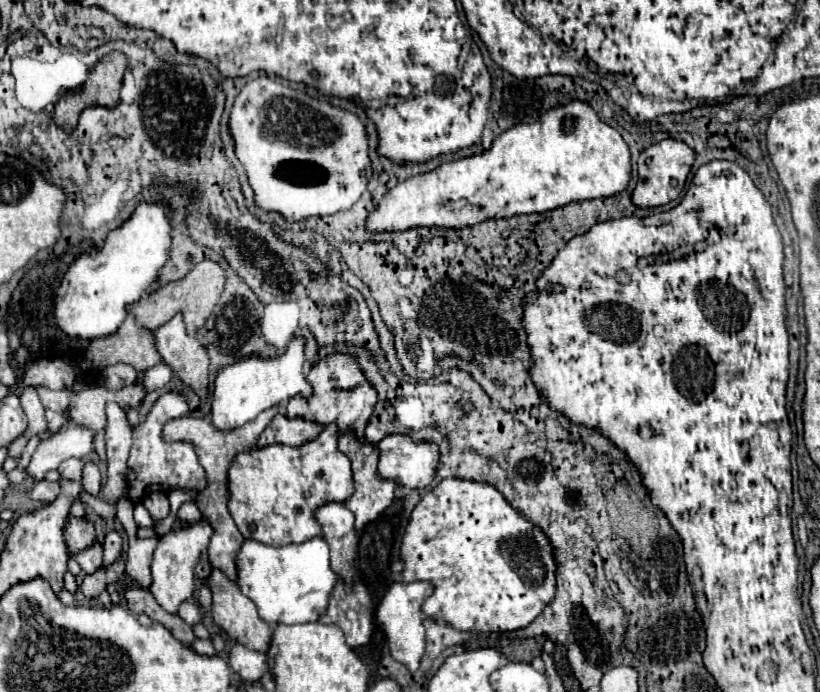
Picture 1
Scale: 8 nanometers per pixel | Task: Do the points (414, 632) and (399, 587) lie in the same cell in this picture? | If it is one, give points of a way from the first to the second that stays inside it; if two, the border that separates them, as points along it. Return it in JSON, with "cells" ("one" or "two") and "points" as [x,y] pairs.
{"cells":"one","points":[[403,610]]}

